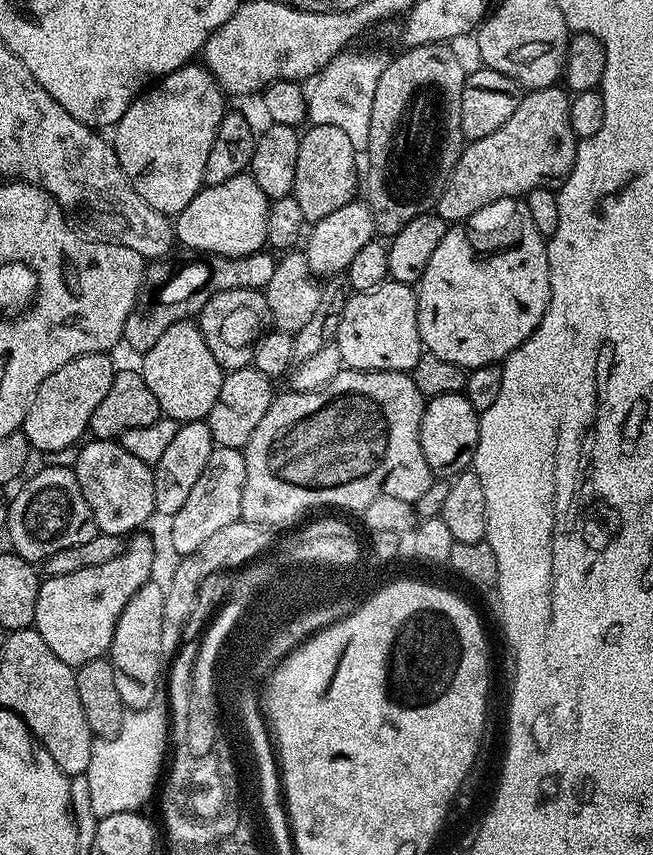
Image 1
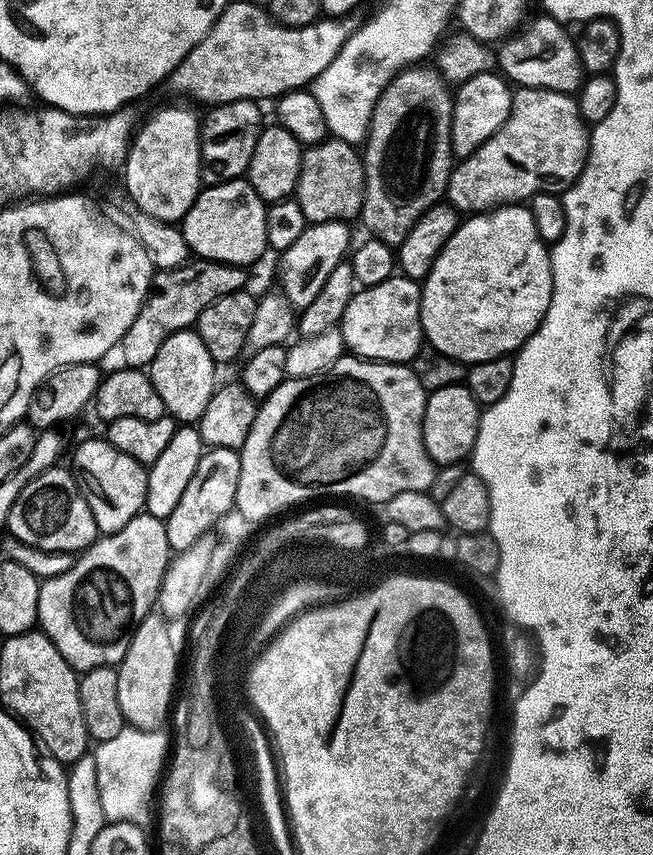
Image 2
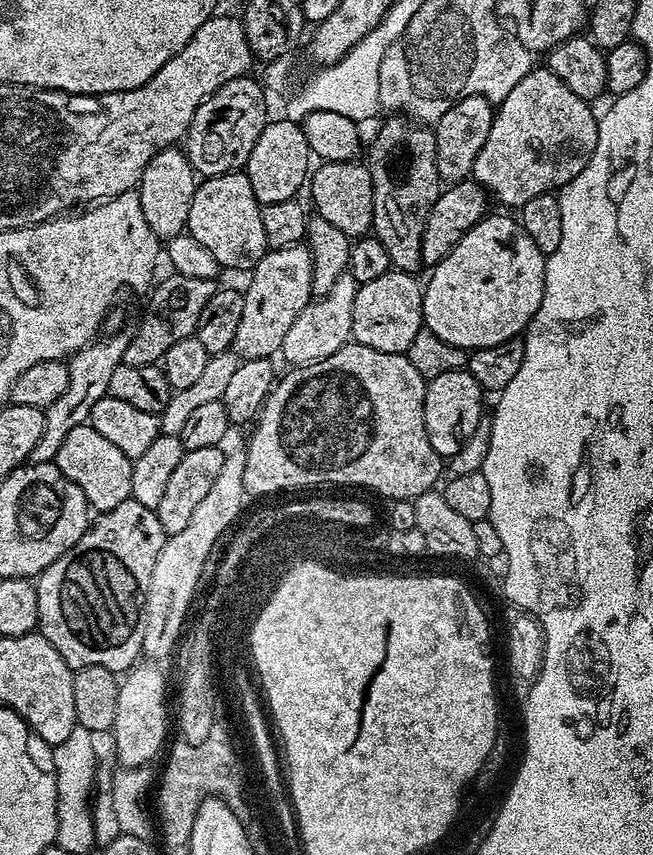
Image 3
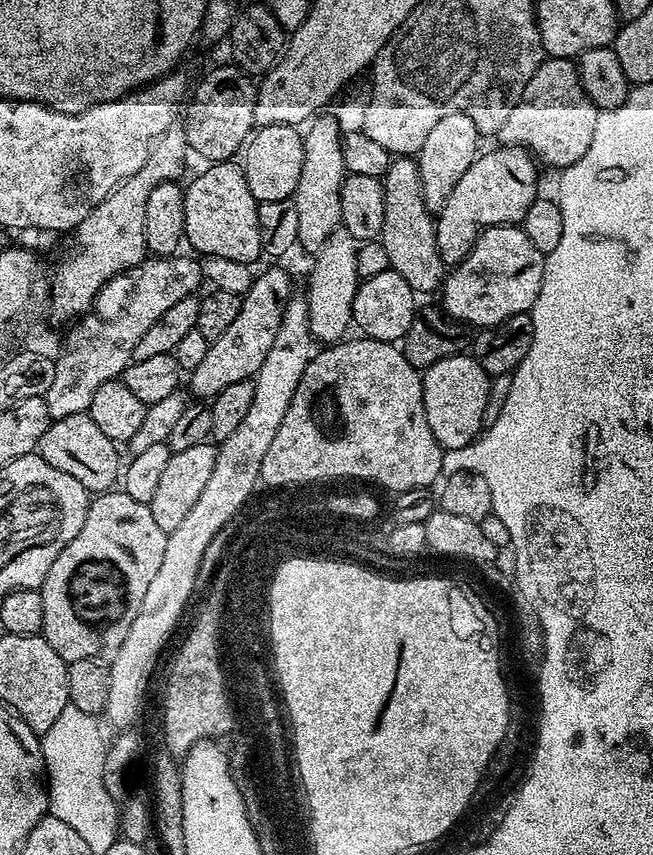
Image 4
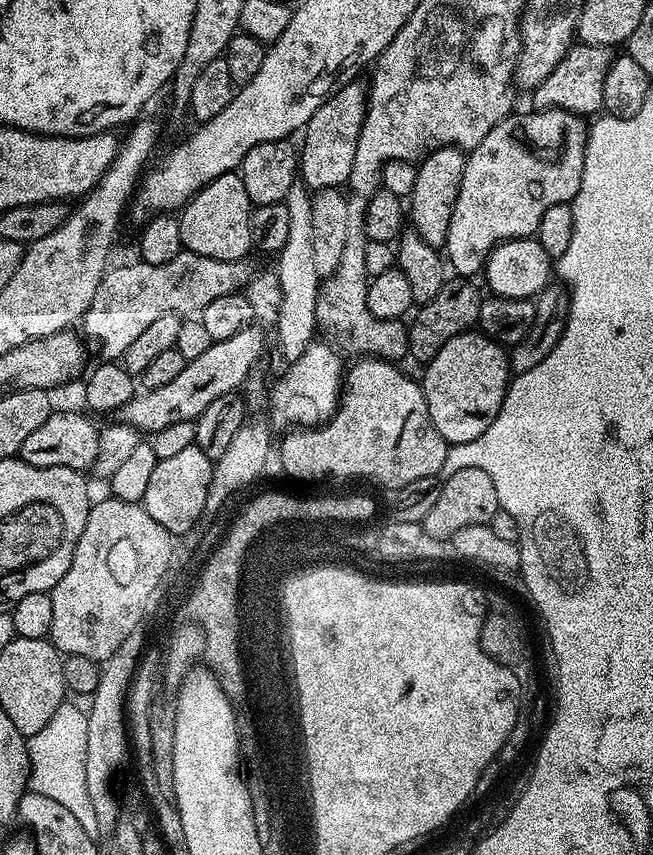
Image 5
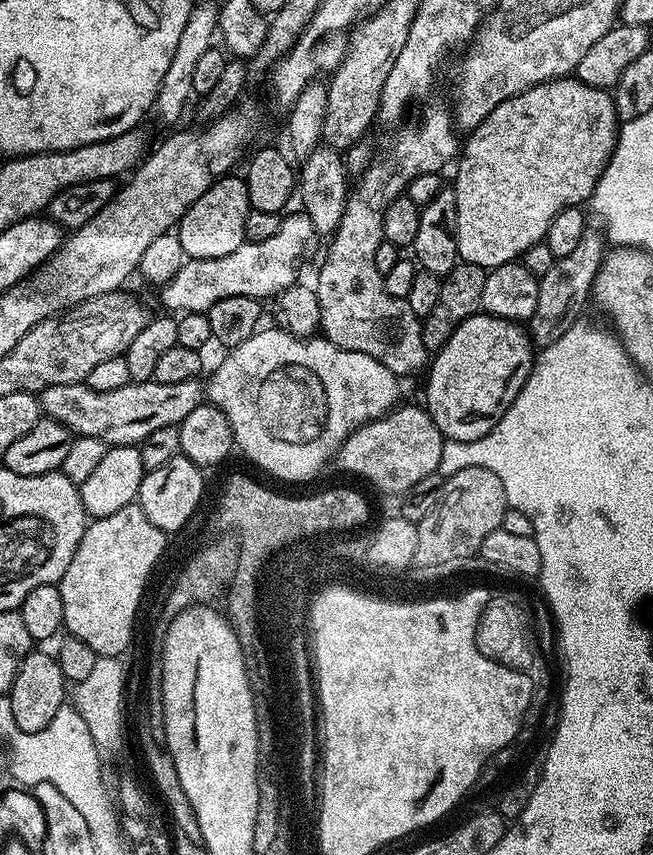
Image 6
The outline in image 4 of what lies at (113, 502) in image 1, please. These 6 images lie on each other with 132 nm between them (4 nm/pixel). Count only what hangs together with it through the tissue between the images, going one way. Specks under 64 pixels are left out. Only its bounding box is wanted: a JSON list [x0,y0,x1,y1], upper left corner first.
[38,412,122,494]

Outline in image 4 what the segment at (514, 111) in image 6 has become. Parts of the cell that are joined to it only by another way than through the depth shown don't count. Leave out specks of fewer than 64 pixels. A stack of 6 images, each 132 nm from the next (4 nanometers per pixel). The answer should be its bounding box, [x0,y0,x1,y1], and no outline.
[435,146,538,266]

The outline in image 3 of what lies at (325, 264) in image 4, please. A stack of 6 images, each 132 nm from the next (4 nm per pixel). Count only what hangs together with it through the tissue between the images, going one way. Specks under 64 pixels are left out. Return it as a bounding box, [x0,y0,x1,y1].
[282,274,358,366]

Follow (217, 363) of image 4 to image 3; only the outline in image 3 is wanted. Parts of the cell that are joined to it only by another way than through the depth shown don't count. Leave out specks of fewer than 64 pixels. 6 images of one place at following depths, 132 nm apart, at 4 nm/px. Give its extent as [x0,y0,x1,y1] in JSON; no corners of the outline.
[232,242,313,360]

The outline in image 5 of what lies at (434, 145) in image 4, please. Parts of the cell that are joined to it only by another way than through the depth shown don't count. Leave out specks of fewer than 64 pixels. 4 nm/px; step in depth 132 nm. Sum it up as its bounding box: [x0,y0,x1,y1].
[406,148,465,250]

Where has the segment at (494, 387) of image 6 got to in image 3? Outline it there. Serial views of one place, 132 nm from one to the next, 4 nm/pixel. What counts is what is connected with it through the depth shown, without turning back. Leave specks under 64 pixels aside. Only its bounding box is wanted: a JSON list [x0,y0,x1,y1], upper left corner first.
[424,368,486,458]

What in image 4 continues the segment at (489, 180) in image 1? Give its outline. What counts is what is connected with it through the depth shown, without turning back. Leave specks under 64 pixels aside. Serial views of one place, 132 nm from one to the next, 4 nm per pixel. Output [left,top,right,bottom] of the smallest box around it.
[498,58,600,170]

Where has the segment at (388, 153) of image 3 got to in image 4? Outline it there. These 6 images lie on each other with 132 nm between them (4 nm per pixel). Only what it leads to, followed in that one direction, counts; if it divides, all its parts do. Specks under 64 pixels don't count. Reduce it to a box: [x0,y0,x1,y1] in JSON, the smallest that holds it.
[379,156,446,293]

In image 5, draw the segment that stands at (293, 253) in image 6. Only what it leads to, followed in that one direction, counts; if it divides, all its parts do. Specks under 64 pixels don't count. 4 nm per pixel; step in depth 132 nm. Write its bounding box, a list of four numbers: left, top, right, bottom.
[83,250,254,357]

